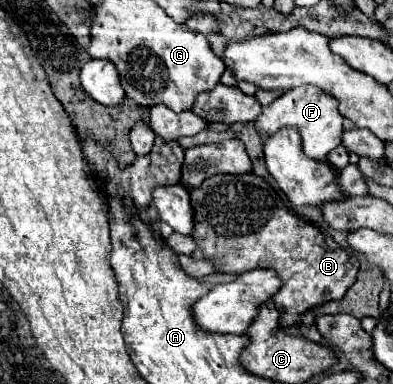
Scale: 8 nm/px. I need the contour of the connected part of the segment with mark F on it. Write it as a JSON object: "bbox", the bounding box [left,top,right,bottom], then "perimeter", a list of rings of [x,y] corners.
{"bbox":[253,85,343,159],"perimeter":[[[303,85],[295,87],[281,97],[277,97],[271,105],[263,107],[261,115],[253,121],[255,131],[261,137],[271,137],[271,133],[277,133],[283,127],[295,127],[303,141],[303,151],[311,159],[325,159],[329,151],[333,151],[337,145],[341,145],[341,133],[343,133],[343,115],[337,109],[337,99],[323,93],[319,87]]]}

